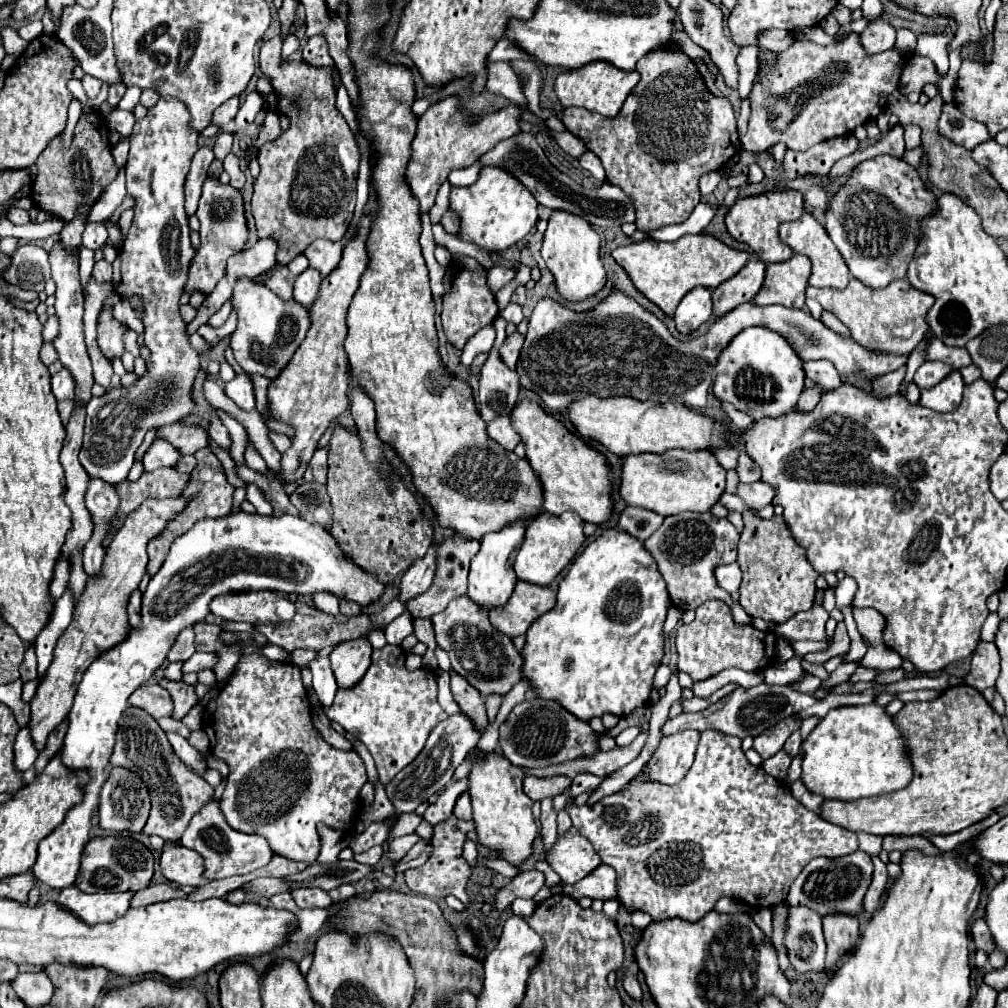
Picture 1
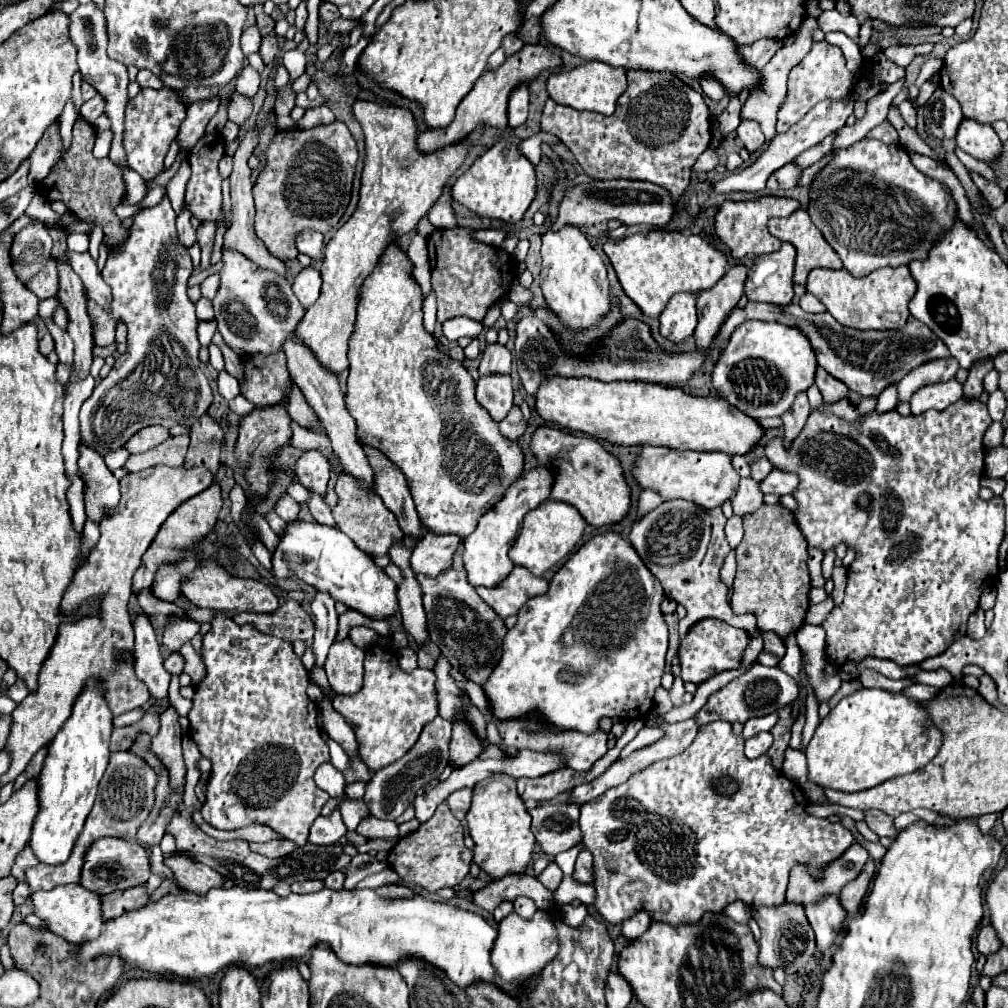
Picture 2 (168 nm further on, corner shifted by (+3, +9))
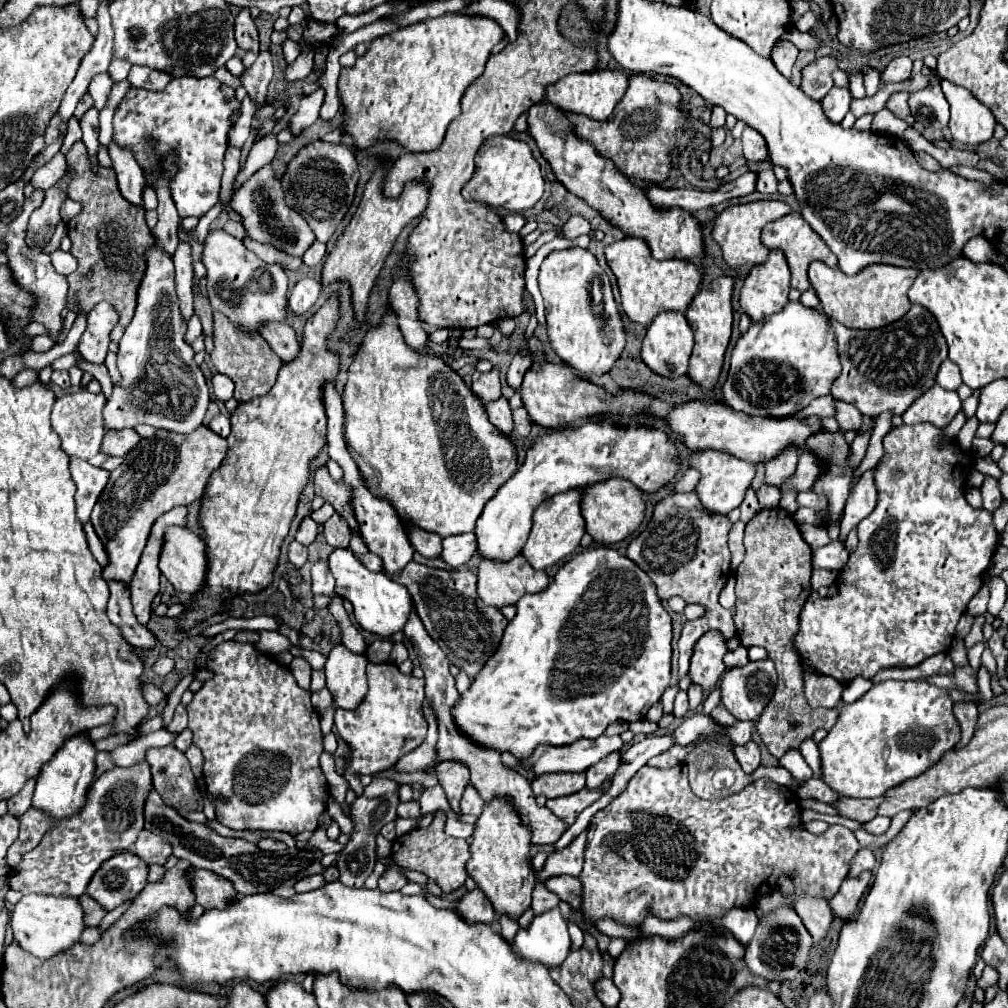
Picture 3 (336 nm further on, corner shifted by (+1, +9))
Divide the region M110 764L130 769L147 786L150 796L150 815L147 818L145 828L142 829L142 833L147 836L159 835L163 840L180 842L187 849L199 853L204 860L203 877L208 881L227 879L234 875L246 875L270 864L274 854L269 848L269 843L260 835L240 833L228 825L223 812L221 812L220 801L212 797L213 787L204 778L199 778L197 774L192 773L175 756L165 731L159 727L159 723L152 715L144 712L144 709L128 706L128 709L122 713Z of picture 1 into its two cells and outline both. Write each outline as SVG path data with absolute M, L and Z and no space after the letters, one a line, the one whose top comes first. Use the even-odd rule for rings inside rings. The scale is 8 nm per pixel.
M128 706L118 723L116 741L110 757L113 766L125 767L136 773L147 786L150 796L150 815L142 833L159 835L163 840L180 842L185 828L203 804L212 798L213 787L181 762L171 747L167 735L156 719L144 709Z
M215 797L209 798L203 804L202 809L193 815L180 838L180 843L203 857L203 877L208 881L227 879L234 875L246 875L251 871L257 871L270 864L274 855L269 848L269 843L260 835L244 834L232 829L221 812L220 801Z

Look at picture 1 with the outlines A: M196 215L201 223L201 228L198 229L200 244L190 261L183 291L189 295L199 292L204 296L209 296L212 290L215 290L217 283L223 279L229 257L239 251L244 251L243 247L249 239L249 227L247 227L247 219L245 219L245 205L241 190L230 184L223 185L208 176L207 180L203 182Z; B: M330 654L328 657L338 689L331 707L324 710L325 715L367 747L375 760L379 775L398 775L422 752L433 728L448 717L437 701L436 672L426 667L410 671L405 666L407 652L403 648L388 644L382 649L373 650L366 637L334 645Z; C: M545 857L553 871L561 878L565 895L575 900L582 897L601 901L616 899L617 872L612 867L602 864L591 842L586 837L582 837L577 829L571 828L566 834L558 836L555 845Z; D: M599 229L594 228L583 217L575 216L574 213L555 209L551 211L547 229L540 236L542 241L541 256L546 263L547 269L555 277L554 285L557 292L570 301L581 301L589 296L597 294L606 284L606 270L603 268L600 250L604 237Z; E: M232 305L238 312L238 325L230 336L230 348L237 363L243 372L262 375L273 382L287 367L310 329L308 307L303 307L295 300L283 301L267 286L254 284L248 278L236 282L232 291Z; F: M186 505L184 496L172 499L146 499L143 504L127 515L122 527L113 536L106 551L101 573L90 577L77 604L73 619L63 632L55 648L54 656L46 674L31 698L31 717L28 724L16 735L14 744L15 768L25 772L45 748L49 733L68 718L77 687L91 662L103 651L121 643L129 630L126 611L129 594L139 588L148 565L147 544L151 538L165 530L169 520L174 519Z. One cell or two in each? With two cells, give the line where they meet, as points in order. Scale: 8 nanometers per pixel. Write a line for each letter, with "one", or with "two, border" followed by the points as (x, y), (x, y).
A: one
B: two, border (373, 650), (370, 664), (362, 677), (348, 687), (338, 688)
C: two, border (601, 864), (574, 884), (564, 885)
D: one
E: one
F: two, border (29, 723), (32, 741), (34, 746), (40, 751)

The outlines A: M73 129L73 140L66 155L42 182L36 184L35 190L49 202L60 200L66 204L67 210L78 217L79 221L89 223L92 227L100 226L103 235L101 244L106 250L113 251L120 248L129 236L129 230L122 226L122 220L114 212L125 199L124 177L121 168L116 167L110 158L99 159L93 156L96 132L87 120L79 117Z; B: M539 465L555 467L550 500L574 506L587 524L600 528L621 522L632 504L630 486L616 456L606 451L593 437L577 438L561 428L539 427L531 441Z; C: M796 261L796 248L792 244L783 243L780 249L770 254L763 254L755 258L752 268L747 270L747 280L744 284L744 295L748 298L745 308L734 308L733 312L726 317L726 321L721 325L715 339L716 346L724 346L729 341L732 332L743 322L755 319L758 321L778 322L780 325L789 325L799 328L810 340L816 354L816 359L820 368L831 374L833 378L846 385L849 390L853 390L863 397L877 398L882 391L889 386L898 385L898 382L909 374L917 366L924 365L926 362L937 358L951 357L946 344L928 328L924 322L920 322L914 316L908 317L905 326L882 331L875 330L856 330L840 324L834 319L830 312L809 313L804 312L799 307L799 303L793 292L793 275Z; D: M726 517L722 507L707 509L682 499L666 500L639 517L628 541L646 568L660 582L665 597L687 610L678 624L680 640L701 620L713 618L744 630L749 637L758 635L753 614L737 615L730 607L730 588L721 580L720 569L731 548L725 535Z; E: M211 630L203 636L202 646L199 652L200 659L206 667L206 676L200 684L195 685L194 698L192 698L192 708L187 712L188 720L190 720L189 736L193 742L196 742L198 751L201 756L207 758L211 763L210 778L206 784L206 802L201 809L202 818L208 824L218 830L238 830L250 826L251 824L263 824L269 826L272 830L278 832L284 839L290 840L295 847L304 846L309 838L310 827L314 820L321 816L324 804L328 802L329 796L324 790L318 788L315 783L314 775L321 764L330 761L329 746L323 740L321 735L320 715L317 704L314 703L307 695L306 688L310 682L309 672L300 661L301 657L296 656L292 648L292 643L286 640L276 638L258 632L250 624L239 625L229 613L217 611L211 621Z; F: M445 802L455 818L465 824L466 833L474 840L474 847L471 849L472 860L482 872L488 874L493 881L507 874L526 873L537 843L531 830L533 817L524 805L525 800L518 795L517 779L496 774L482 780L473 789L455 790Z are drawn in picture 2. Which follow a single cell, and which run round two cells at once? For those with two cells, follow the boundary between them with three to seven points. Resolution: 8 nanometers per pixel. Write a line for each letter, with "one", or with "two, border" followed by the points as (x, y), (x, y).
A: one
B: one
C: two, border (748, 301), (766, 302), (775, 305), (786, 305), (794, 301)
D: one
E: one
F: two, border (473, 789), (471, 803), (464, 819), (465, 824)

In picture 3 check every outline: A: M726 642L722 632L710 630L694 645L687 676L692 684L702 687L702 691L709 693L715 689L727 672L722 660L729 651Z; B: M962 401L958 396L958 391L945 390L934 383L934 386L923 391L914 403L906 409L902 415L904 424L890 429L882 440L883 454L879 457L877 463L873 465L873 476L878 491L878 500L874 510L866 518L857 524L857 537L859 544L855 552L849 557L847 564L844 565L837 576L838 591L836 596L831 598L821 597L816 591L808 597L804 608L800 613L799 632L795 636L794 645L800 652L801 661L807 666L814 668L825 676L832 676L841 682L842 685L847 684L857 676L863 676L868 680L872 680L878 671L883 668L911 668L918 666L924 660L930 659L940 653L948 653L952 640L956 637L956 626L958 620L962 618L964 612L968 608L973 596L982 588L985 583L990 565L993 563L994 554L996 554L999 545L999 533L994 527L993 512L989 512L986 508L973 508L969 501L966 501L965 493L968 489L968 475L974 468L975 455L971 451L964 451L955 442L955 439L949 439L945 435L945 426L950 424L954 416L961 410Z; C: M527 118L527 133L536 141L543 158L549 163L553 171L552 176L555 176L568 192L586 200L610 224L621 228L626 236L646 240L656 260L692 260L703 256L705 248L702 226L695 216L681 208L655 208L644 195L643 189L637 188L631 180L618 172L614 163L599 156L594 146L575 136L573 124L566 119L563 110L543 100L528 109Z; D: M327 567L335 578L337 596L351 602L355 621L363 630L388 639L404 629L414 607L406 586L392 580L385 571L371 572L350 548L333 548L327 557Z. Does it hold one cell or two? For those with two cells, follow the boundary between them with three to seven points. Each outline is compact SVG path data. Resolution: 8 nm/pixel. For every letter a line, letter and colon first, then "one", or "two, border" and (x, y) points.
A: one
B: two, border (904, 423), (913, 424), (925, 421), (939, 427), (944, 427)
C: one
D: one

